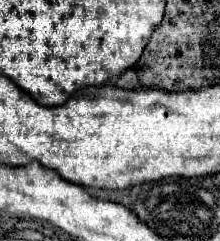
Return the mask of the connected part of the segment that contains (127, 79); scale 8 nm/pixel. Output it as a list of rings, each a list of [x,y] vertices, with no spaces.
[[[127,70],[127,72],[123,72],[123,74],[117,78],[115,86],[125,88],[125,90],[135,90],[135,88],[139,88],[139,78],[137,78],[135,70]]]

